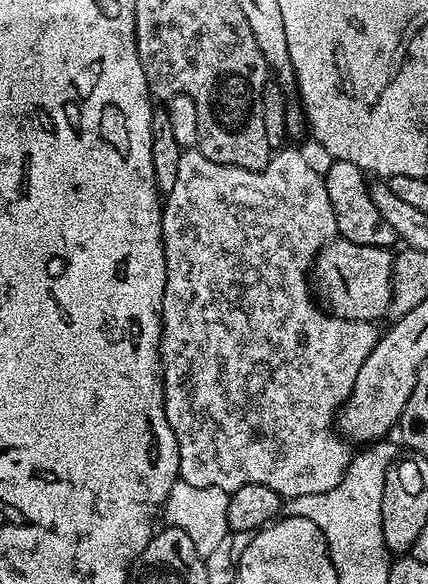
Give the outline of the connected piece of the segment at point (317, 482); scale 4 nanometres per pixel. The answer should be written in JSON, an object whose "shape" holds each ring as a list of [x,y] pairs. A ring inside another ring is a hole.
{"shape":[[[286,146],[281,150],[275,151],[273,155],[271,155],[270,164],[264,172],[249,172],[243,168],[233,168],[232,166],[217,164],[208,158],[204,158],[204,154],[197,150],[183,151],[182,157],[180,158],[180,166],[176,173],[176,186],[172,186],[172,190],[165,193],[164,196],[162,206],[162,241],[164,242],[164,262],[166,263],[166,285],[164,286],[164,298],[162,299],[162,337],[158,343],[158,354],[162,362],[164,414],[168,418],[168,426],[172,426],[172,434],[176,434],[178,474],[181,480],[190,483],[192,486],[216,486],[220,490],[231,493],[240,490],[240,486],[255,484],[256,486],[268,486],[268,490],[276,490],[276,494],[283,498],[303,496],[304,494],[322,494],[324,490],[332,490],[332,486],[336,486],[336,482],[340,482],[340,478],[344,478],[344,474],[350,465],[352,448],[351,445],[335,431],[336,417],[339,408],[342,407],[342,403],[348,398],[348,394],[352,394],[352,386],[356,386],[356,376],[360,371],[360,366],[363,366],[364,360],[368,358],[373,347],[376,346],[380,332],[374,329],[377,327],[375,327],[371,321],[345,320],[344,318],[335,316],[333,312],[327,310],[319,303],[315,293],[312,291],[312,269],[314,260],[318,257],[319,250],[338,236],[338,227],[336,226],[336,214],[332,214],[332,202],[328,199],[328,190],[326,189],[323,173],[321,171],[317,172],[296,149],[290,147],[291,146]]]}

